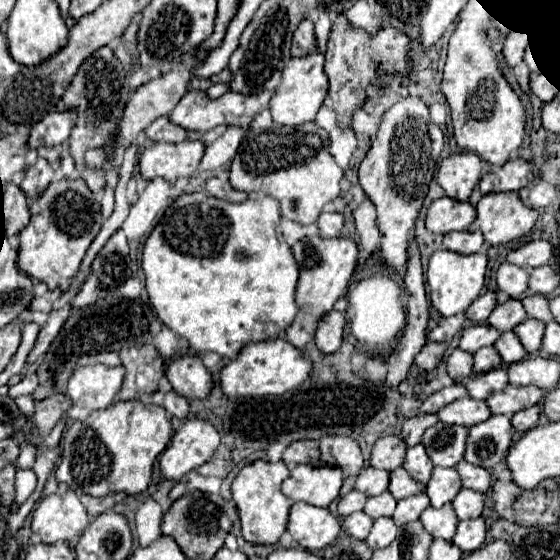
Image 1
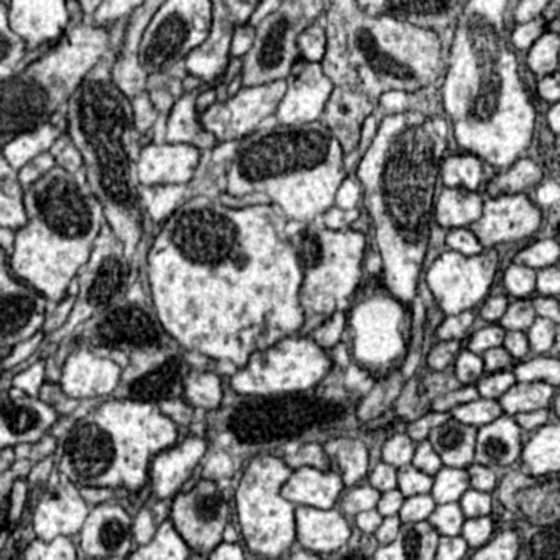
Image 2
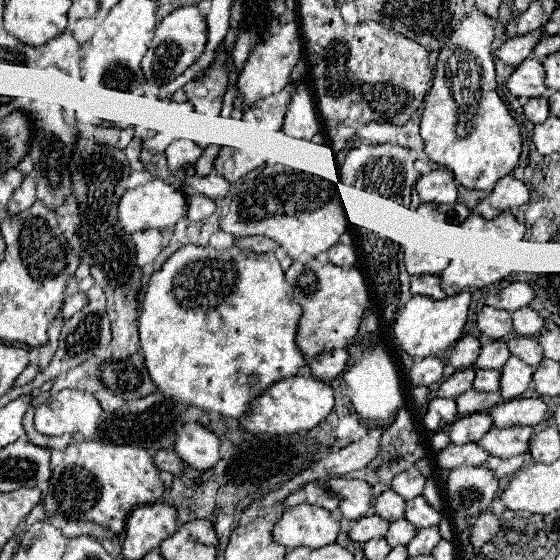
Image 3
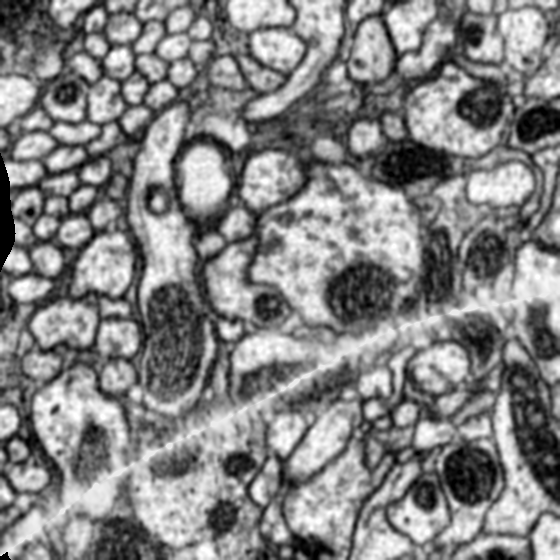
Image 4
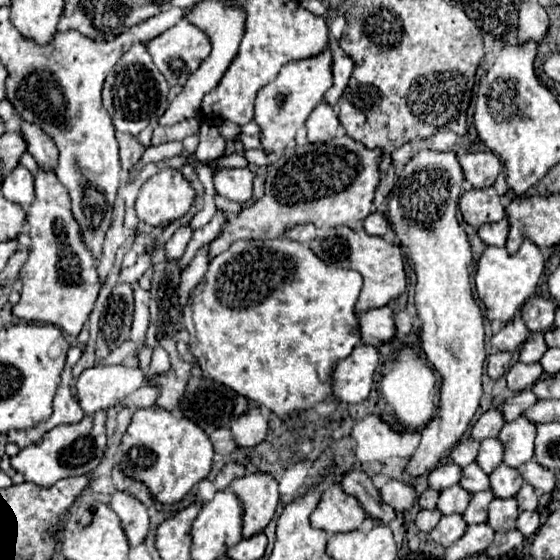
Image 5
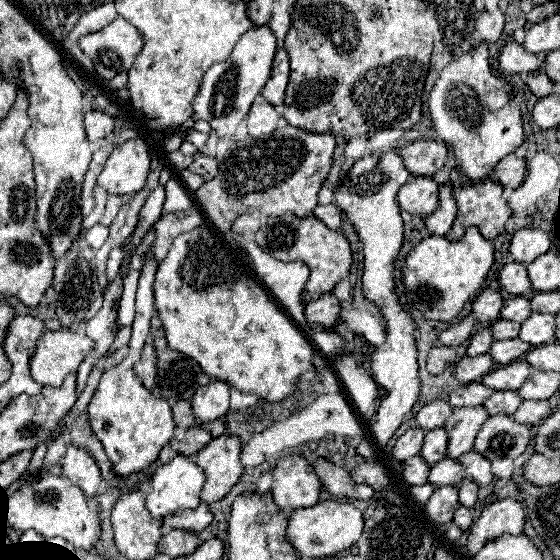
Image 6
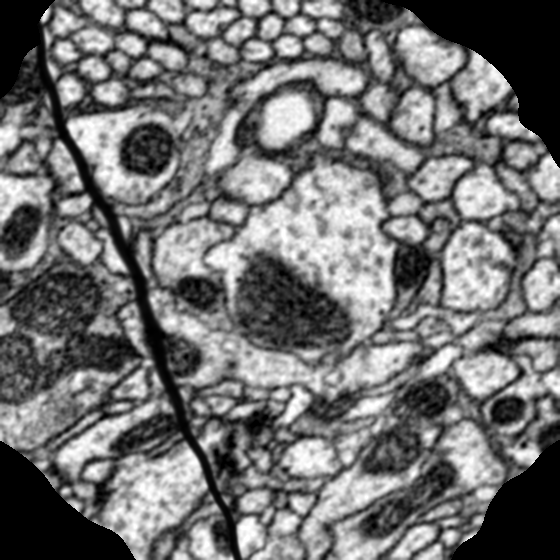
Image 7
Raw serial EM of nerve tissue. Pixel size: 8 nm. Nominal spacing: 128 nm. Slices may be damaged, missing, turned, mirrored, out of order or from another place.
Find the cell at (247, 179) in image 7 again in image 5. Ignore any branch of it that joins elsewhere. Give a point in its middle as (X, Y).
(353, 377)

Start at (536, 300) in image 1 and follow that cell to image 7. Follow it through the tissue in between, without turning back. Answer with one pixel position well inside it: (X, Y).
(66, 52)

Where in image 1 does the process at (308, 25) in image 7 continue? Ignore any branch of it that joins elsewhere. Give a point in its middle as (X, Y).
(383, 505)

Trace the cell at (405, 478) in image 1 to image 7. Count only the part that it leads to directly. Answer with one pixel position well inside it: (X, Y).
(270, 26)

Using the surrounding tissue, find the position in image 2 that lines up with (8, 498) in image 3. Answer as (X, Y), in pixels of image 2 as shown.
(27, 455)

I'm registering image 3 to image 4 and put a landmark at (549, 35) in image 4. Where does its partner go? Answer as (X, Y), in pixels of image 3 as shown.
(15, 556)

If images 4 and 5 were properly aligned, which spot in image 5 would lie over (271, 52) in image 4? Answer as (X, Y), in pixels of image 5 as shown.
(347, 505)

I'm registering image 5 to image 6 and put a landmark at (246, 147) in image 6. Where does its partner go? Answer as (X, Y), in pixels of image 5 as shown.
(305, 156)

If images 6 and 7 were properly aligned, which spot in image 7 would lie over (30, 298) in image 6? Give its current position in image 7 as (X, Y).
(462, 428)

